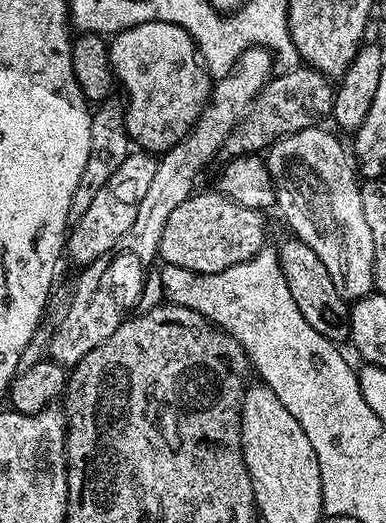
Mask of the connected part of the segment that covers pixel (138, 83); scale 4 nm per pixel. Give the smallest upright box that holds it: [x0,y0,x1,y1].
[109,23,211,155]

